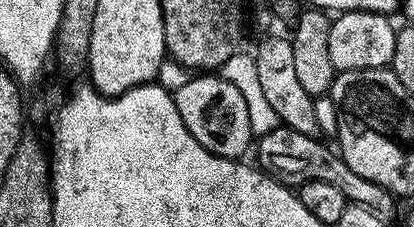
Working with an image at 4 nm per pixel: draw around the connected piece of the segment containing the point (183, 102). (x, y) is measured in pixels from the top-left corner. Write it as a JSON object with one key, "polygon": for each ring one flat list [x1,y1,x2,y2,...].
{"polygon":[[198,73,195,79,187,78,178,91,173,92,176,109,192,137,204,145,213,155,225,159,238,159,252,143,248,105,245,97,227,79,218,73]]}

